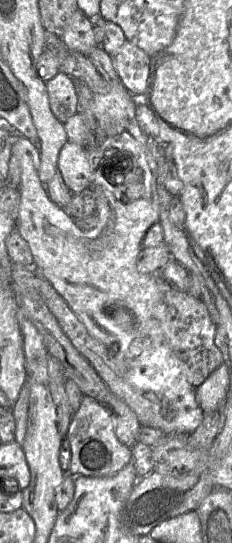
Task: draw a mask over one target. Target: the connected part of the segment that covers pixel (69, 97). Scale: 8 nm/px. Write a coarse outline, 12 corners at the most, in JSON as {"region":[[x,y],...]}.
{"region":[[59,72],[46,84],[54,115],[79,110],[77,81]]}

